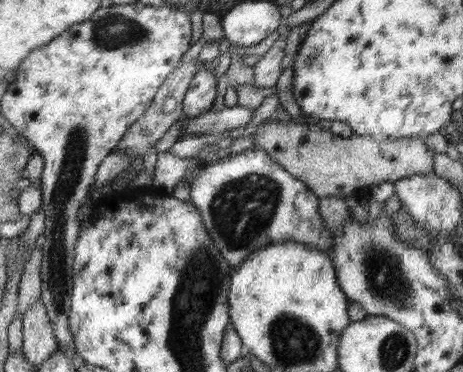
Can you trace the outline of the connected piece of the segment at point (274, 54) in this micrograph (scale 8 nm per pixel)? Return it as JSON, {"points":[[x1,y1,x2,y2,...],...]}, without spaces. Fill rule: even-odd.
{"points":[[281,36,270,47,264,56,253,65,254,70,254,88,275,89,277,81,282,74,282,59,284,59,286,47,286,37]]}

